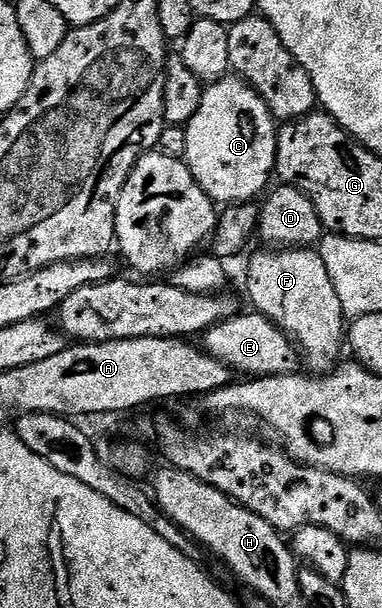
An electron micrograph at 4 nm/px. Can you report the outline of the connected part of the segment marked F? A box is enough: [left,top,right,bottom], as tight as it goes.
[245,247,347,375]

